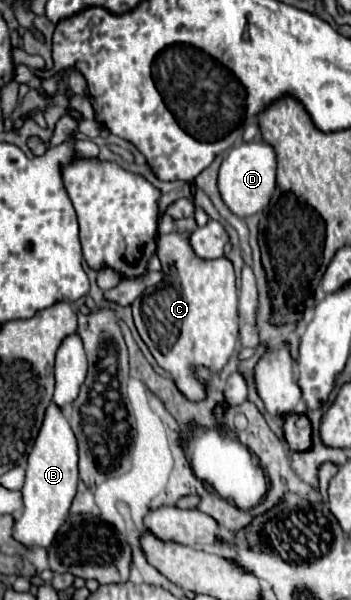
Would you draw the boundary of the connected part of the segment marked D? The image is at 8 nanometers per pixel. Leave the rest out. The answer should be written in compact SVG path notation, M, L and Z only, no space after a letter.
M243 142L231 148L219 170L219 190L223 202L239 218L247 218L263 210L275 190L275 152L265 142Z

